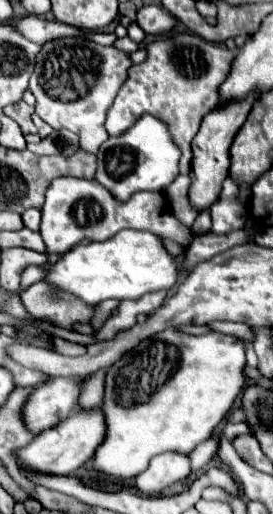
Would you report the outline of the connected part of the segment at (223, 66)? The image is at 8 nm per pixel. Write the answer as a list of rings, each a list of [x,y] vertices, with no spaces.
[[[171,32],[171,36],[161,36],[147,44],[147,58],[141,64],[129,68],[129,76],[113,106],[109,108],[105,128],[111,136],[127,132],[137,118],[151,114],[169,126],[169,134],[181,150],[181,174],[191,172],[191,140],[199,132],[201,120],[217,104],[217,88],[229,74],[231,60],[235,52],[227,50],[223,44],[213,44],[201,36],[187,32]]]

